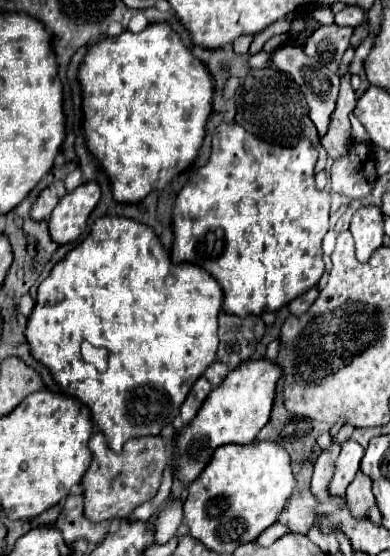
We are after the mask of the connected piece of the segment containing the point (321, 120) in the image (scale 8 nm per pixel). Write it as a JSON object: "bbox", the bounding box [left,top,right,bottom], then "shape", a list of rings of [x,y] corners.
{"bbox":[272,46,340,136],"shape":[[[284,46],[280,50],[276,50],[272,54],[272,64],[282,70],[282,72],[288,72],[296,84],[302,88],[304,92],[304,98],[308,102],[308,108],[310,108],[310,120],[314,122],[314,126],[318,128],[318,134],[324,136],[328,134],[328,124],[330,124],[330,118],[332,118],[332,112],[336,110],[336,98],[338,98],[338,90],[340,90],[340,78],[336,74],[332,74],[328,68],[320,66],[320,62],[308,58],[304,54],[302,48],[294,48],[294,46]]]}

